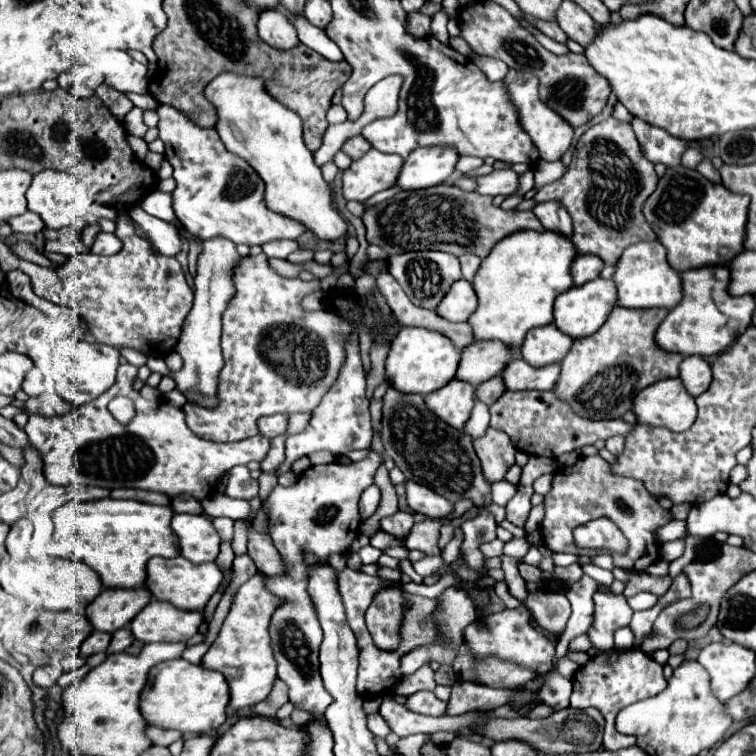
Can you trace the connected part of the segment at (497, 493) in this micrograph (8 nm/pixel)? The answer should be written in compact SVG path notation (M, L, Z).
M500 480L500 482L494 482L492 484L492 500L498 504L498 506L504 506L516 492L516 486L506 482L506 480Z

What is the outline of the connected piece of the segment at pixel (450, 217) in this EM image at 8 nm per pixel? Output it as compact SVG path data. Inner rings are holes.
M450 184L400 192L392 200L368 208L362 220L366 224L368 242L382 246L390 256L416 250L440 250L454 256L476 254L486 258L492 246L504 236L510 236L522 228L542 230L542 224L534 212L502 210L492 204L492 196L464 192Z

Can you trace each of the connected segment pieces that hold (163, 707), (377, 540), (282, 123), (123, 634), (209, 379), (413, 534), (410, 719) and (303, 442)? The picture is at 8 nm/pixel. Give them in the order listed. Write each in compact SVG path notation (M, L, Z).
M182 658L166 660L152 668L150 680L140 694L142 716L150 726L174 728L180 732L210 732L226 722L226 706L230 702L226 678L216 670L190 664Z
M376 532L372 538L370 538L370 546L374 546L374 548L378 548L378 550L386 550L386 548L390 548L390 546L396 546L396 544L400 544L394 536L390 536L390 534L386 534L386 532Z
M220 74L206 86L206 98L218 108L216 130L226 148L242 156L266 184L266 206L280 216L304 224L320 240L340 240L348 234L348 224L332 202L330 184L314 164L312 152L302 142L302 120L296 112L270 98L264 82L250 76Z
M120 628L118 632L112 634L112 642L110 642L110 648L108 648L108 654L114 654L114 652L124 652L130 644L134 642L134 636L128 628Z
M218 238L218 240L204 240L202 254L198 256L198 276L194 280L194 306L184 320L182 336L178 338L176 352L182 356L184 366L178 372L163 372L163 364L159 356L149 356L146 365L152 372L162 376L172 376L176 388L186 396L188 402L194 402L202 408L216 408L218 406L218 376L222 370L222 350L220 350L220 316L226 310L226 304L234 296L232 284L232 268L238 264L242 256L236 252L236 244Z
M426 518L422 522L416 522L406 538L406 548L408 550L422 550L426 556L438 556L438 536L440 536L442 522Z
M384 696L384 702L380 706L380 716L388 722L390 730L398 734L400 738L410 736L410 734L434 734L440 730L456 732L460 726L468 728L468 724L472 724L472 714L476 712L468 712L468 714L454 716L454 718L450 716L432 718L432 716L410 712L404 704L398 704L390 700L388 696Z
M356 332L348 338L346 342L346 362L340 370L340 376L336 384L330 388L330 392L322 398L320 406L312 412L312 420L306 426L302 434L290 434L286 438L286 460L284 468L276 468L276 476L282 476L284 472L290 470L292 462L296 462L302 456L308 456L318 450L328 450L334 456L342 456L350 450L366 450L370 448L374 430L372 430L372 420L368 412L368 398L366 398L366 374L362 368L360 360L360 348L358 348L358 336Z

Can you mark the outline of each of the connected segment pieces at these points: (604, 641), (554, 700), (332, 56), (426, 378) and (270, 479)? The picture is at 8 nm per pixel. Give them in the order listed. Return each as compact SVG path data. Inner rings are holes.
M596 592L594 600L596 600L596 616L594 616L594 624L588 636L594 648L610 650L614 648L614 630L630 624L632 610L624 594Z
M556 658L550 666L548 672L542 674L544 682L538 690L538 696L544 704L552 706L554 710L562 710L570 706L570 694L572 694L572 680L564 678L562 674L556 672Z
M282 4L274 6L272 10L278 10L278 12L286 14L286 18L290 20L290 24L294 24L294 28L296 28L298 38L300 38L302 44L306 44L308 48L316 50L318 54L322 54L328 60L334 60L334 62L344 60L340 48L326 36L326 32L320 30L320 28L314 28L304 16L294 16L294 12L286 12L286 8L282 8Z
M402 328L394 338L386 360L386 378L400 392L426 396L454 378L454 372L458 370L458 360L460 348L456 348L446 336L426 328Z
M262 472L262 476L260 476L258 482L260 482L260 500L266 502L266 496L268 496L268 494L274 490L274 486L278 484L278 482L276 482L276 476Z

